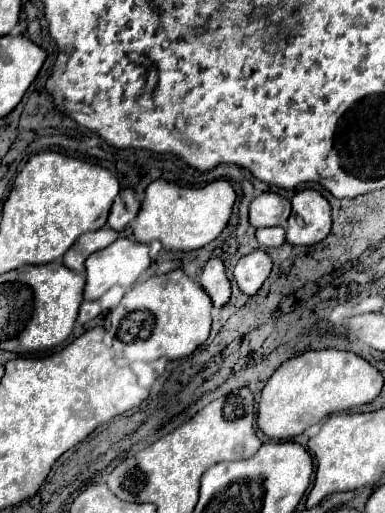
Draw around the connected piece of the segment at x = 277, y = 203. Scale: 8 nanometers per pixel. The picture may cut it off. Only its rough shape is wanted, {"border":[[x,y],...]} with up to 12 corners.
{"border":[[262,193],[250,203],[252,227],[284,225],[290,201]]}

